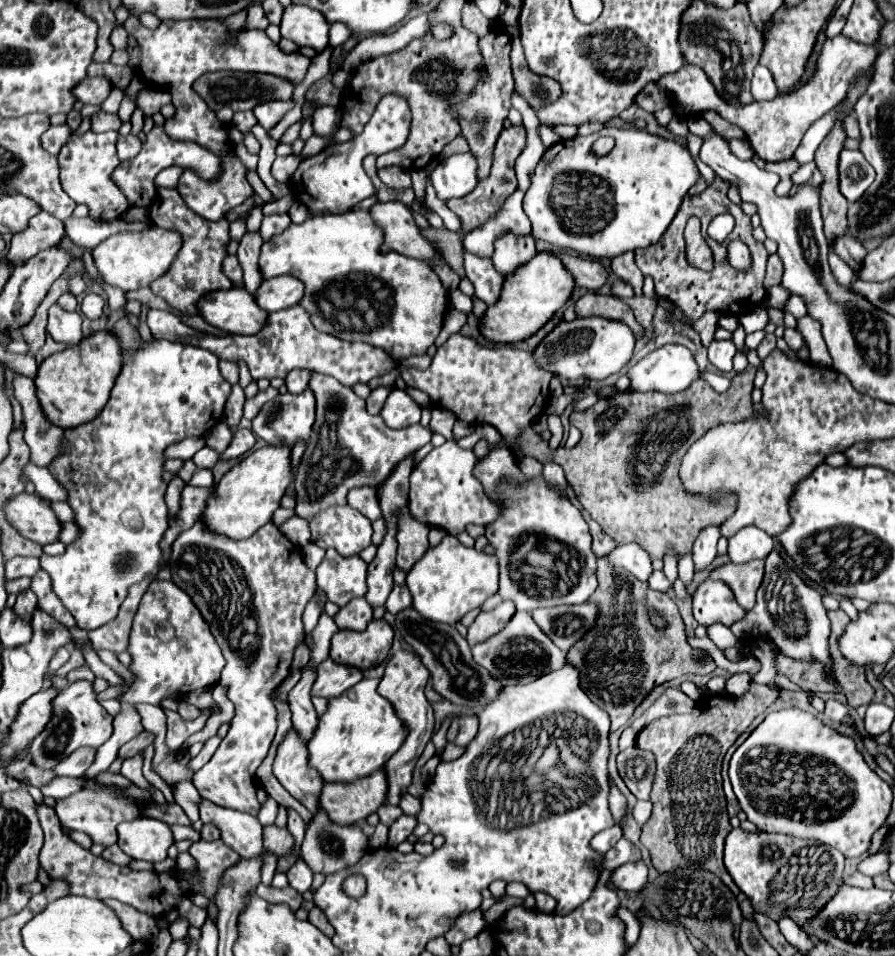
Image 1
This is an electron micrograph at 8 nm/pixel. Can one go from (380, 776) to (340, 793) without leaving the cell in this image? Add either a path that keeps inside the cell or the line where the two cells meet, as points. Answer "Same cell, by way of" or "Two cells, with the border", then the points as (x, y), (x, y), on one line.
Same cell, by way of (364, 796)

